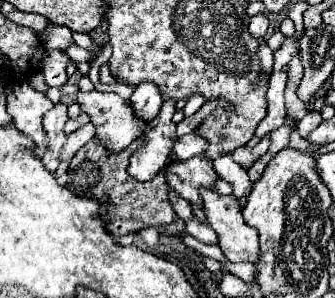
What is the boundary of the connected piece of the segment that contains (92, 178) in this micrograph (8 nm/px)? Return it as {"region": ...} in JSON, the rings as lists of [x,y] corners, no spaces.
{"region":[[[91,139],[83,149],[79,149],[79,153],[71,159],[69,163],[69,171],[67,171],[67,189],[71,189],[71,193],[79,195],[79,197],[91,197],[95,201],[99,201],[101,209],[101,217],[105,223],[105,229],[111,235],[127,235],[127,233],[137,233],[145,227],[159,227],[159,225],[167,225],[173,219],[177,219],[177,215],[173,213],[173,207],[167,199],[167,181],[163,177],[165,169],[151,181],[135,181],[133,177],[129,177],[127,173],[127,165],[129,165],[129,155],[141,145],[139,139],[135,139],[125,151],[121,153],[109,153],[105,147],[97,145],[95,139]]]}

